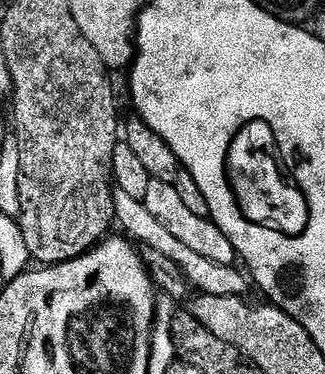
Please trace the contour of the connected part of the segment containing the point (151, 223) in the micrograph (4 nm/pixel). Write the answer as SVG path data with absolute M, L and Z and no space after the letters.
M115 189L114 217L117 225L119 227L122 225L127 230L123 231L135 243L142 246L151 246L156 252L160 252L163 256L171 258L174 263L180 264L180 268L184 268L184 276L188 276L191 287L198 294L241 298L247 293L245 291L246 282L248 286L247 275L237 265L225 266L224 264L216 264L213 260L207 260L204 256L192 252L192 248L188 248L180 240L176 240L176 236L172 236L172 232L168 232L168 228L164 228L164 224L160 224L160 220L156 220L156 216L152 216L152 212L148 212L145 201L136 196L128 196L128 192L123 190Z

